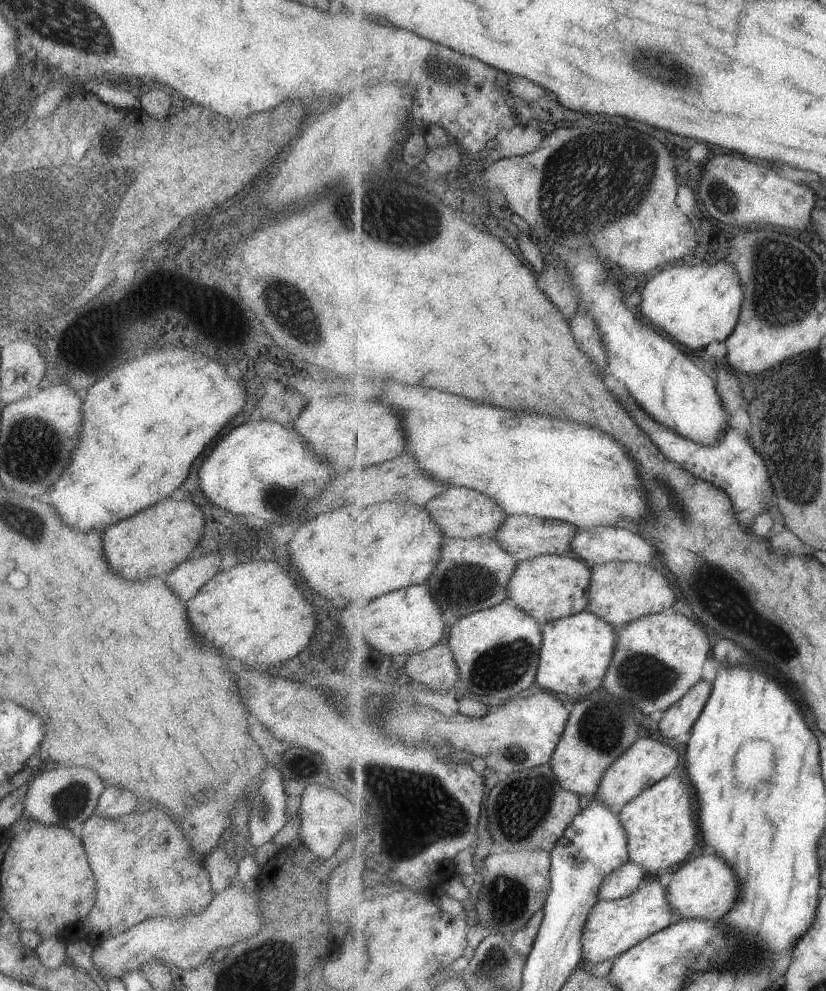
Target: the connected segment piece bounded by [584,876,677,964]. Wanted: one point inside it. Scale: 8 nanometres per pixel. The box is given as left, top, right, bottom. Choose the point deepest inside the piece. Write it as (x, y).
(614, 926)

